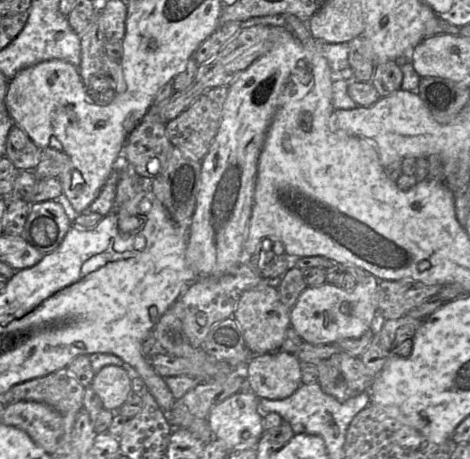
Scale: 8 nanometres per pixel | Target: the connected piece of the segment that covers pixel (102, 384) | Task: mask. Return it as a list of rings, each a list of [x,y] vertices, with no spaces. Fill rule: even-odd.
[[[108,365],[94,375],[90,385],[104,409],[116,412],[132,393],[131,379],[120,366]]]

